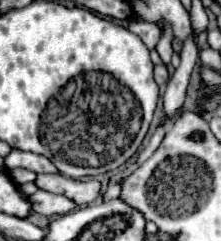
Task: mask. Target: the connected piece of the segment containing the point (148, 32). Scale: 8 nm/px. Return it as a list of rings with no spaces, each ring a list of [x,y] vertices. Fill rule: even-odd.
[[[139,19],[129,23],[129,31],[137,33],[149,49],[153,49],[159,43],[159,37],[161,37],[161,29],[155,23],[145,23],[145,21],[139,21]]]

